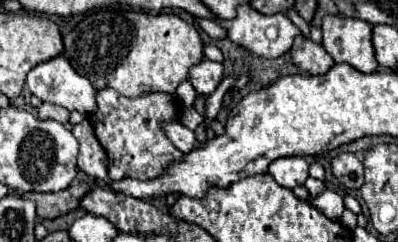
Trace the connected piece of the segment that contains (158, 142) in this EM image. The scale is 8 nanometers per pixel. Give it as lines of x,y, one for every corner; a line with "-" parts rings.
103,88
97,92
97,110
89,114
89,120
95,128
99,144
107,152
109,160
109,180
137,178
151,180
163,174
169,162
183,158
183,152
177,150
161,132
163,120
175,120
179,106
175,108
175,96
171,94
143,94
137,98
127,98
115,92
113,88

